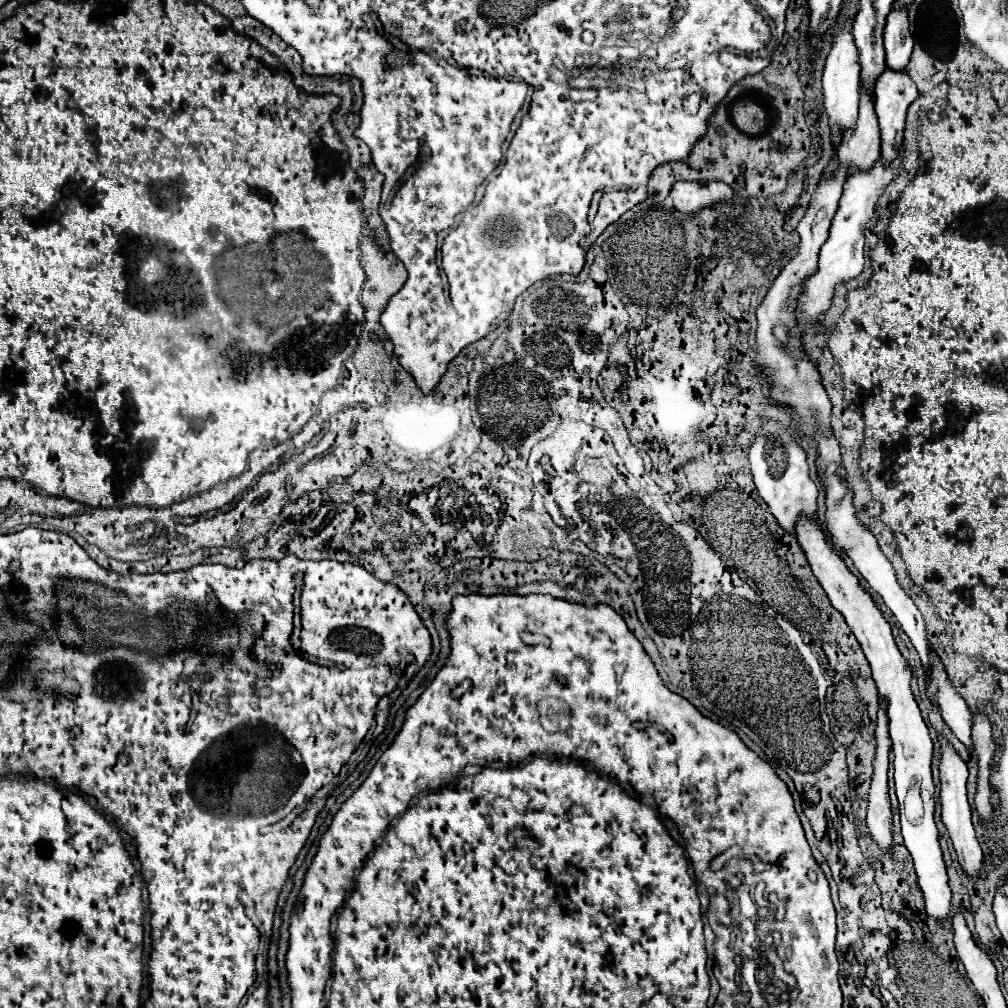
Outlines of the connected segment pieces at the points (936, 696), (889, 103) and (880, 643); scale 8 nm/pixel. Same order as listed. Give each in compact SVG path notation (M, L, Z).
M934 653L932 659L932 681L926 683L926 693L934 705L940 707L942 719L952 729L952 733L970 749L972 747L972 715L966 705L966 701L956 693L952 683L948 681L948 675L944 671L944 665L940 663L938 655Z
M886 69L874 87L874 95L882 139L880 157L884 159L884 163L892 163L892 159L896 159L896 151L902 149L902 131L908 103L918 97L918 91L906 71L896 73L892 69Z
M800 515L796 519L796 541L804 551L804 557L824 587L832 605L844 615L846 623L850 625L852 633L856 635L858 643L864 649L864 655L872 667L872 679L878 687L878 695L886 701L886 715L888 715L888 733L894 751L894 785L900 803L900 829L904 837L904 845L912 855L914 871L918 877L918 887L924 897L924 911L936 923L946 927L950 909L952 909L952 891L948 885L946 865L942 859L940 843L938 843L938 829L934 823L934 783L932 783L932 739L928 735L928 727L920 715L918 703L914 701L910 679L912 669L908 667L906 659L898 651L890 625L882 617L880 609L874 605L872 597L860 587L858 579L848 571L842 557L832 549L826 541L826 533L822 531L816 515L806 517Z

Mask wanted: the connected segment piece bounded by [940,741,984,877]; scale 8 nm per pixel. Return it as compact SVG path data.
M940 741L942 743L942 761L940 761L940 801L942 801L942 821L948 829L948 835L952 839L954 851L958 855L958 863L962 867L962 871L970 877L976 877L984 865L984 857L982 857L982 849L974 837L974 827L970 821L970 805L966 799L966 777L968 777L968 769L966 763L958 757L958 753L948 745L948 741Z

